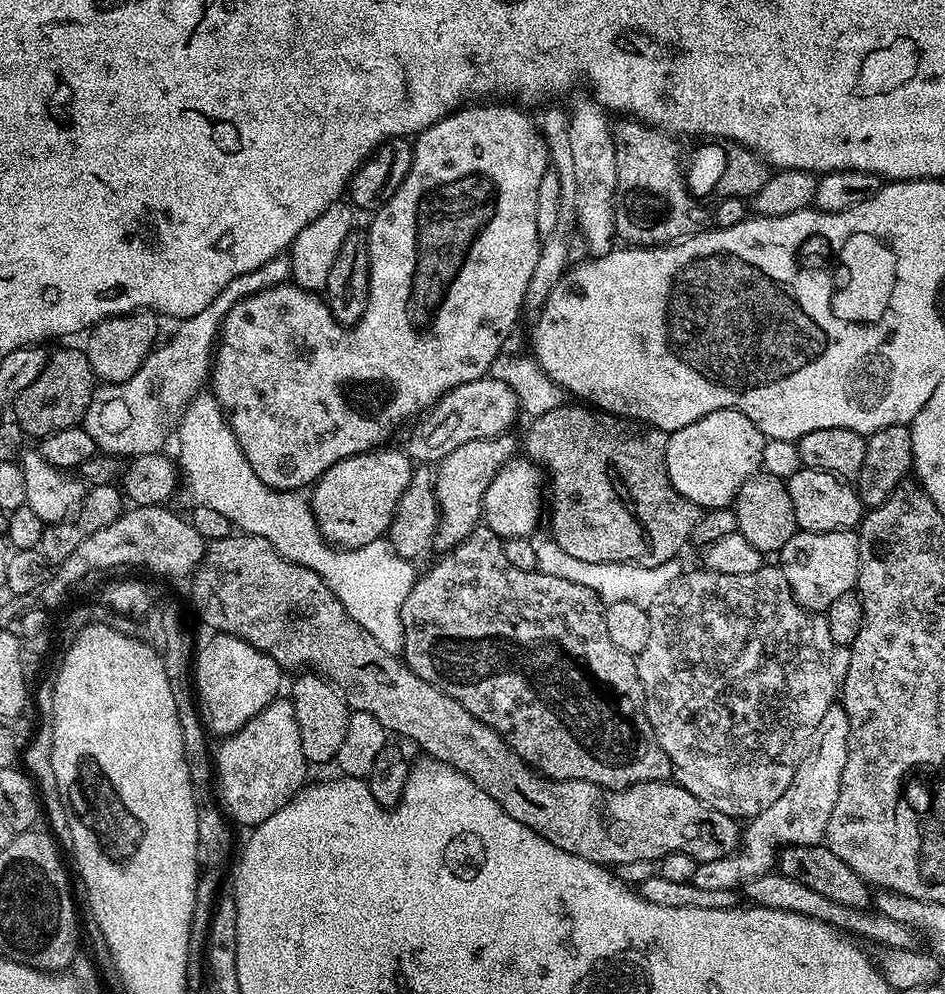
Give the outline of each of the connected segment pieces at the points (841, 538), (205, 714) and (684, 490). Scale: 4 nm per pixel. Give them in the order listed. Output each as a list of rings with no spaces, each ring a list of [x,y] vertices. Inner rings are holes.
[[[797,530],[778,553],[778,567],[794,598],[809,612],[827,613],[830,602],[856,587],[860,569],[860,538],[855,531],[802,532]]]
[[[227,634],[213,635],[213,640],[204,649],[197,651],[194,656],[194,692],[198,697],[198,711],[206,725],[207,731],[213,737],[223,738],[233,736],[250,718],[254,718],[269,702],[277,699],[280,692],[280,676],[282,670],[274,662],[274,658],[267,656],[262,650],[250,646],[237,636]]]
[[[719,408],[694,422],[690,426],[682,426],[682,430],[671,433],[666,450],[666,466],[670,474],[670,482],[682,498],[690,498],[702,510],[709,508],[726,508],[735,501],[740,487],[756,472],[761,471],[763,450],[766,438],[737,408]]]

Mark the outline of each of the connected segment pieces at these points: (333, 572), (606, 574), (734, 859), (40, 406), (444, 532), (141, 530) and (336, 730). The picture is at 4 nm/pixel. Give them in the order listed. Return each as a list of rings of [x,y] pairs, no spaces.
[[[201,391],[199,396],[196,396],[188,404],[188,408],[184,411],[184,415],[181,416],[178,425],[178,436],[180,432],[180,460],[178,459],[178,476],[182,483],[178,488],[178,500],[187,506],[210,506],[210,510],[218,510],[218,514],[226,514],[228,519],[233,526],[235,526],[241,533],[250,536],[264,536],[266,542],[270,542],[270,546],[274,546],[274,550],[278,550],[278,554],[282,554],[282,558],[286,558],[290,562],[294,562],[298,566],[306,566],[310,570],[314,570],[314,574],[318,574],[318,578],[322,578],[322,582],[326,582],[326,586],[331,592],[336,595],[338,602],[342,602],[342,606],[346,610],[346,614],[350,614],[350,618],[354,622],[358,622],[358,626],[362,626],[362,630],[366,630],[375,640],[378,642],[378,646],[388,648],[390,642],[388,641],[388,616],[392,618],[398,618],[402,614],[402,602],[406,602],[406,595],[409,594],[410,590],[415,584],[417,578],[415,565],[408,561],[406,558],[402,558],[392,549],[391,544],[388,543],[387,539],[381,538],[370,542],[366,546],[361,548],[337,548],[335,544],[328,543],[325,540],[323,534],[320,532],[320,528],[316,525],[316,519],[312,513],[312,506],[307,495],[301,494],[299,491],[295,492],[279,492],[276,488],[271,488],[262,483],[258,478],[258,474],[254,474],[254,470],[250,470],[250,462],[246,462],[246,458],[242,454],[242,450],[238,446],[238,442],[234,438],[232,428],[228,424],[228,417],[224,415],[224,412],[220,409],[220,404],[216,400],[215,396],[212,395],[211,391]]]
[[[551,538],[536,540],[536,571],[550,574],[554,578],[566,578],[566,582],[578,582],[578,586],[586,586],[599,596],[601,601],[634,602],[638,606],[647,608],[655,602],[658,594],[662,594],[675,580],[682,575],[679,559],[666,562],[662,566],[643,568],[637,564],[619,564],[618,562],[584,562],[582,558],[574,558],[566,554],[562,546],[558,546]]]
[[[833,702],[830,710],[826,710],[818,721],[812,740],[804,749],[804,757],[798,762],[794,778],[790,786],[786,786],[782,798],[747,821],[748,828],[746,824],[740,846],[732,855],[714,862],[699,861],[691,883],[703,890],[734,890],[773,871],[777,867],[780,850],[789,844],[821,843],[830,814],[834,814],[834,802],[838,802],[842,770],[846,770],[849,738],[850,718],[843,703]]]
[[[79,347],[60,348],[48,357],[46,366],[30,386],[18,394],[14,405],[14,419],[29,437],[43,438],[51,432],[77,427],[83,421],[92,401],[92,394],[98,381],[92,375],[88,357]]]
[[[512,434],[482,438],[474,442],[465,442],[451,454],[446,454],[435,465],[436,501],[440,511],[440,521],[436,527],[435,547],[440,550],[457,548],[463,540],[481,523],[483,498],[495,475],[518,452],[518,440]]]
[[[155,504],[154,506],[129,507],[117,520],[110,526],[106,526],[102,530],[98,530],[94,534],[90,534],[84,541],[74,550],[74,554],[70,554],[70,558],[64,561],[60,572],[56,577],[49,579],[47,583],[39,589],[40,604],[44,608],[56,608],[68,596],[68,591],[79,582],[83,576],[88,576],[91,572],[104,572],[107,568],[128,568],[131,564],[144,563],[150,571],[156,576],[184,576],[191,577],[195,572],[200,561],[203,560],[206,551],[206,542],[198,534],[198,530],[194,530],[194,526],[187,520],[179,520],[174,513],[168,509],[168,506]]]
[[[311,670],[297,676],[300,677],[292,684],[290,699],[294,706],[294,718],[298,718],[298,734],[302,734],[302,754],[309,765],[331,765],[338,754],[338,746],[342,746],[346,739],[350,715],[348,701],[335,684]]]

